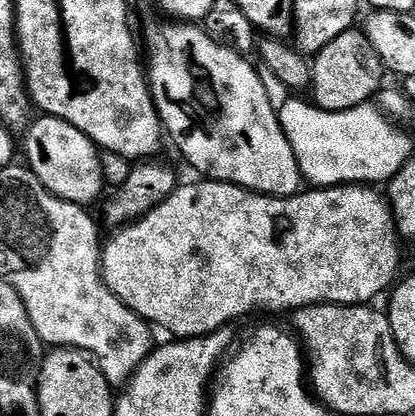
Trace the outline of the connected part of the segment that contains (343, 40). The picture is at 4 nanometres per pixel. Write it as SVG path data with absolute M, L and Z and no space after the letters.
M352 28L343 31L343 33L329 41L326 46L314 55L310 85L313 95L311 96L314 103L323 110L342 110L349 108L372 99L382 89L383 83L381 83L381 78L383 74L385 75L385 67L382 61L375 58L375 53L370 40L367 38L366 31L359 28Z

